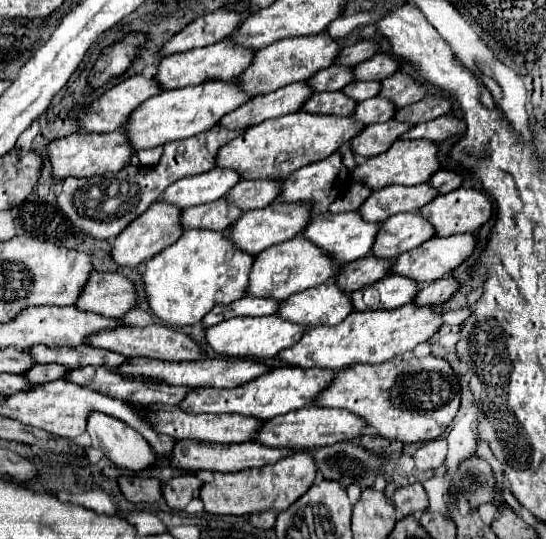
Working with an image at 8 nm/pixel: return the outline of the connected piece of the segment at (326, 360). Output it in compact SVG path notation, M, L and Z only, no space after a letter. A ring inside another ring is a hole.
M406 304L394 310L354 312L342 324L310 328L302 340L280 352L280 358L290 366L300 368L330 368L344 370L354 364L382 364L404 352L412 352L418 344L430 340L442 326L442 306L416 306Z

